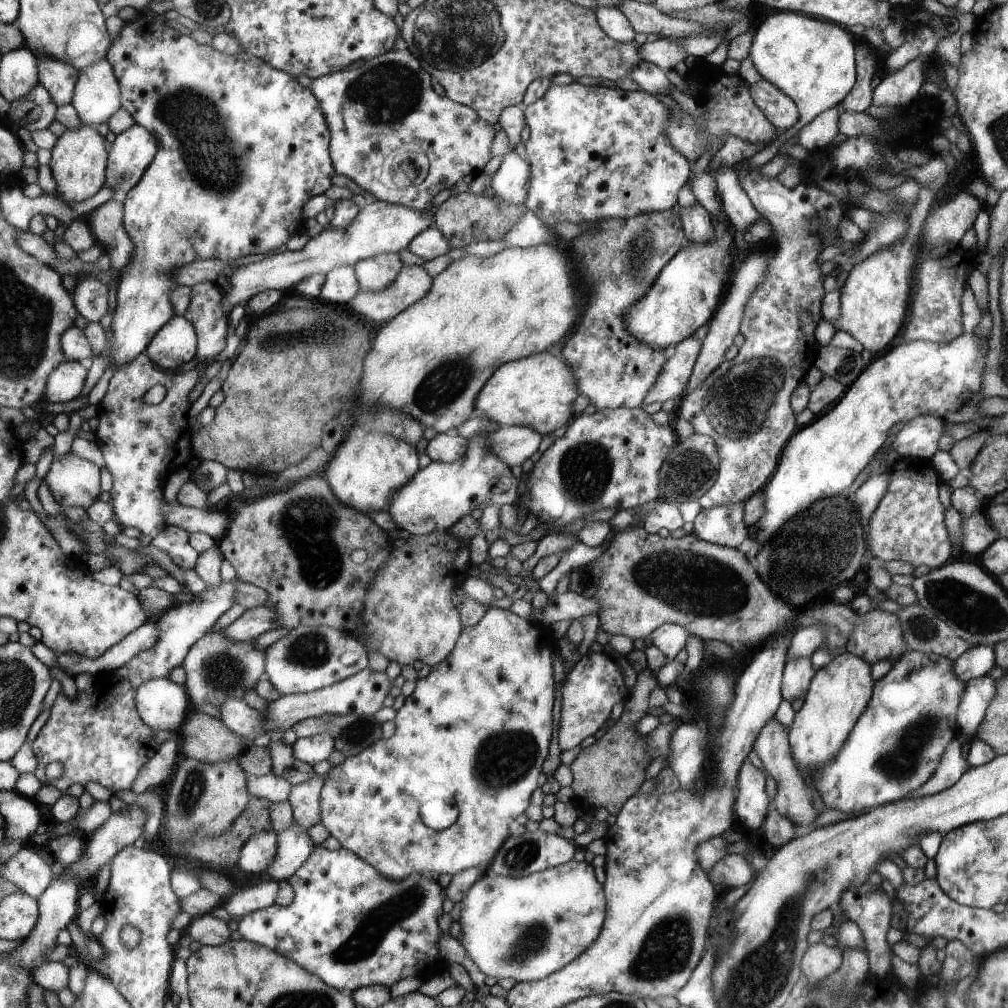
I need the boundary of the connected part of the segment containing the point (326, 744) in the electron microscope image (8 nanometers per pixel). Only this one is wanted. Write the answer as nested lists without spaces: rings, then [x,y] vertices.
[[[318,733],[311,737],[300,737],[291,746],[295,760],[314,766],[328,759],[335,748],[335,740],[328,733]]]

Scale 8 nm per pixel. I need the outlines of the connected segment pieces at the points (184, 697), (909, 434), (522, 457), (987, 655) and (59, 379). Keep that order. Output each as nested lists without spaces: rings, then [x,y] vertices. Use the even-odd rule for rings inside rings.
[[[169,678],[150,679],[136,689],[135,705],[142,720],[155,731],[172,730],[178,732],[188,712],[188,694],[180,683],[174,684]]]
[[[921,414],[909,420],[899,431],[892,446],[900,458],[931,459],[938,450],[938,440],[943,434],[941,418]]]
[[[512,425],[495,430],[489,439],[497,457],[510,466],[521,466],[538,450],[542,437],[533,428]]]
[[[974,645],[953,662],[953,671],[968,683],[969,680],[987,675],[996,666],[995,650],[989,645]]]
[[[68,360],[61,364],[49,378],[46,400],[68,402],[80,397],[86,388],[90,369],[80,361]]]

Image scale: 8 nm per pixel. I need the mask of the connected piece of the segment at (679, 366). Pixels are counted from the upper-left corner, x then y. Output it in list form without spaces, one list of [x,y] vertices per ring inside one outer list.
[[[690,337],[675,346],[673,357],[669,358],[654,386],[644,398],[645,404],[656,401],[663,403],[669,398],[678,401],[681,399],[702,345],[703,340]]]

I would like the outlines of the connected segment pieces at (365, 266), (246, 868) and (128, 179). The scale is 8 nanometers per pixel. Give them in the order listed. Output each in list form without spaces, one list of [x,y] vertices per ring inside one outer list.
[[[384,253],[359,260],[353,267],[360,289],[381,291],[397,280],[404,265],[399,253]]]
[[[263,830],[245,842],[239,866],[248,875],[258,876],[273,864],[279,846],[278,832]]]
[[[135,124],[117,136],[115,143],[110,148],[109,178],[107,179],[107,186],[116,189],[119,194],[117,197],[128,193],[134,185],[138,184],[138,181],[144,176],[145,170],[157,156],[158,149],[157,137],[142,125]]]

